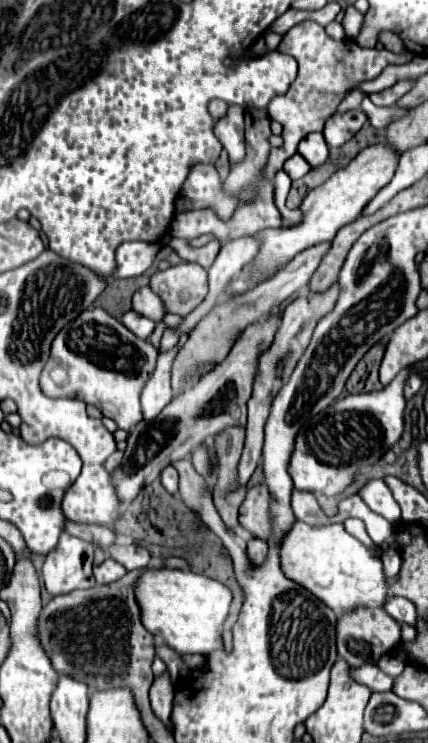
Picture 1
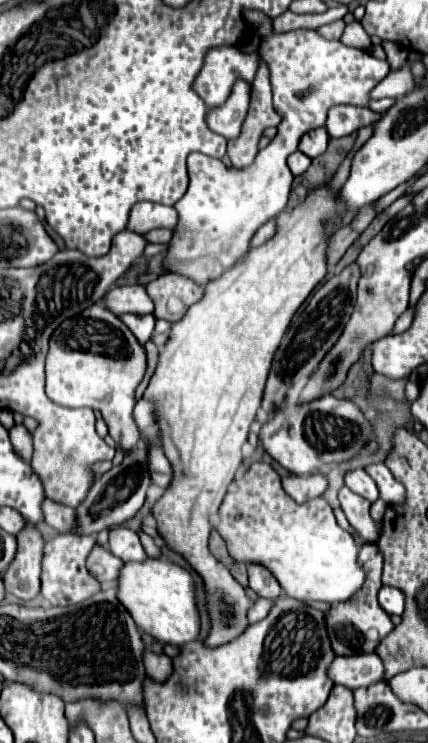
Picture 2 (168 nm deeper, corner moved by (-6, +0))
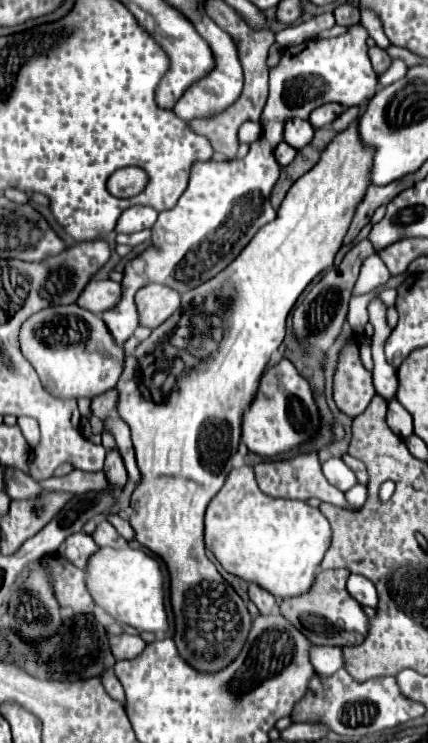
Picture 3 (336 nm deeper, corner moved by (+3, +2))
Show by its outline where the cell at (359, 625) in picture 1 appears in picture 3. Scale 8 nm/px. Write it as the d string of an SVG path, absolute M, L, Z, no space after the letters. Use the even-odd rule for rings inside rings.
M347 569L319 571L307 593L281 601L279 613L295 629L299 629L311 641L311 645L333 645L333 647L361 645L367 633L367 615L363 613L361 605L347 593L345 589L347 577L349 577Z

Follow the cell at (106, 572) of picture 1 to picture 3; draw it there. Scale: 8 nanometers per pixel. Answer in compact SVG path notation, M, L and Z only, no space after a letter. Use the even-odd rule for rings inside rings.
M79 531L79 533L73 533L69 535L63 545L57 549L59 555L63 555L67 561L71 561L75 567L79 569L85 569L87 565L87 559L91 557L91 553L97 551L97 545L95 541L91 539L91 535Z

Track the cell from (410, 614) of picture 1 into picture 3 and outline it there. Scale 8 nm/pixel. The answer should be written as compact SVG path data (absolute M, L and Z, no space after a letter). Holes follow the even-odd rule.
M351 575L347 579L347 591L361 605L369 605L369 607L375 607L377 605L377 589L363 575Z

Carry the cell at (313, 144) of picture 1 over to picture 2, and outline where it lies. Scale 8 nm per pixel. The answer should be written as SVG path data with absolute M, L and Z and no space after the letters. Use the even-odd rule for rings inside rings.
M324 127L308 131L308 135L304 135L304 139L300 141L300 151L314 159L314 157L318 157L318 155L322 155L326 151L328 139L330 137L328 137L328 131Z

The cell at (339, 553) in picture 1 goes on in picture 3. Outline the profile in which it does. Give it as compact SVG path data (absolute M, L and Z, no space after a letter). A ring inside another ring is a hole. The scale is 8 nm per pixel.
M243 465L239 469L233 469L221 491L211 499L205 513L205 547L215 555L215 559L221 563L221 567L247 581L255 583L261 589L271 591L275 597L295 597L299 593L305 593L311 587L311 581L315 581L315 573L319 571L319 561L323 559L323 553L327 551L327 545L331 543L331 529L329 521L319 513L317 507L309 507L305 501L291 501L291 499L275 499L265 495L257 487L257 479L253 473L253 467Z

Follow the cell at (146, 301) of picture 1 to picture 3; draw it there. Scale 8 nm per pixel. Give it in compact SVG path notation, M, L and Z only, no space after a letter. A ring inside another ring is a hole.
M91 279L87 283L87 287L83 289L83 293L79 295L77 305L95 313L95 315L101 315L103 311L115 307L119 297L121 297L121 285L119 283L115 283L111 279L105 279L105 281Z

